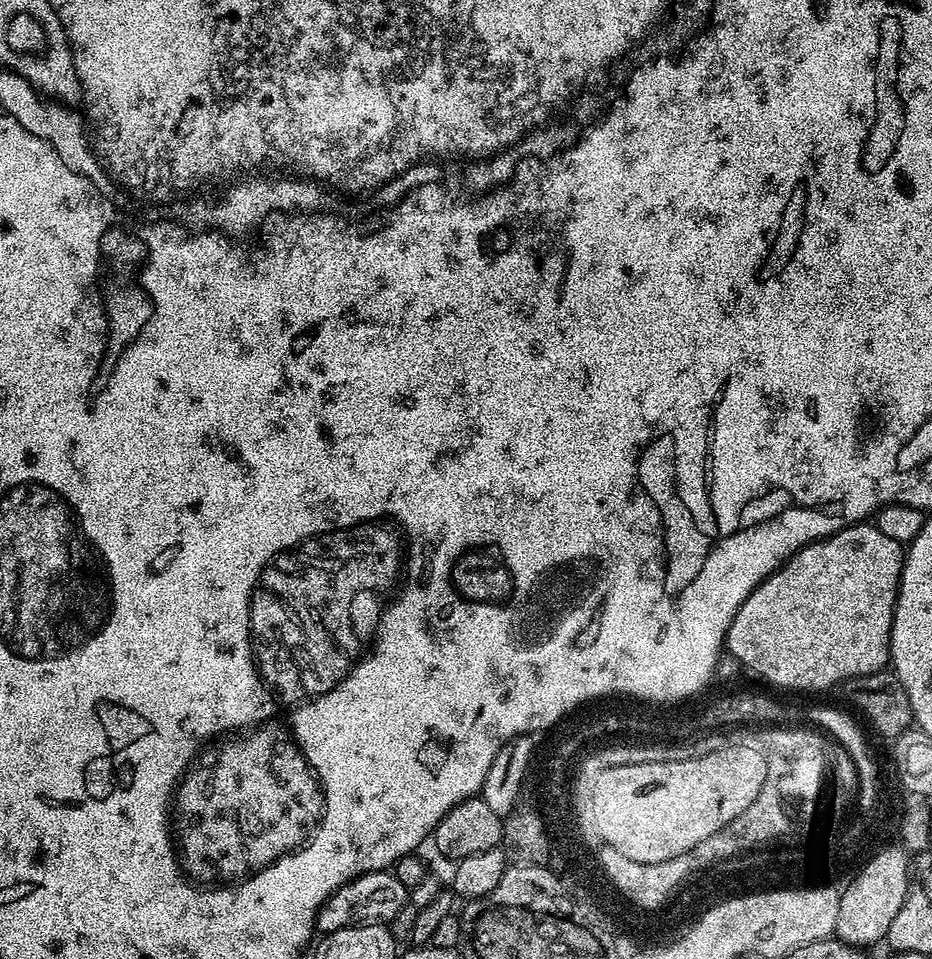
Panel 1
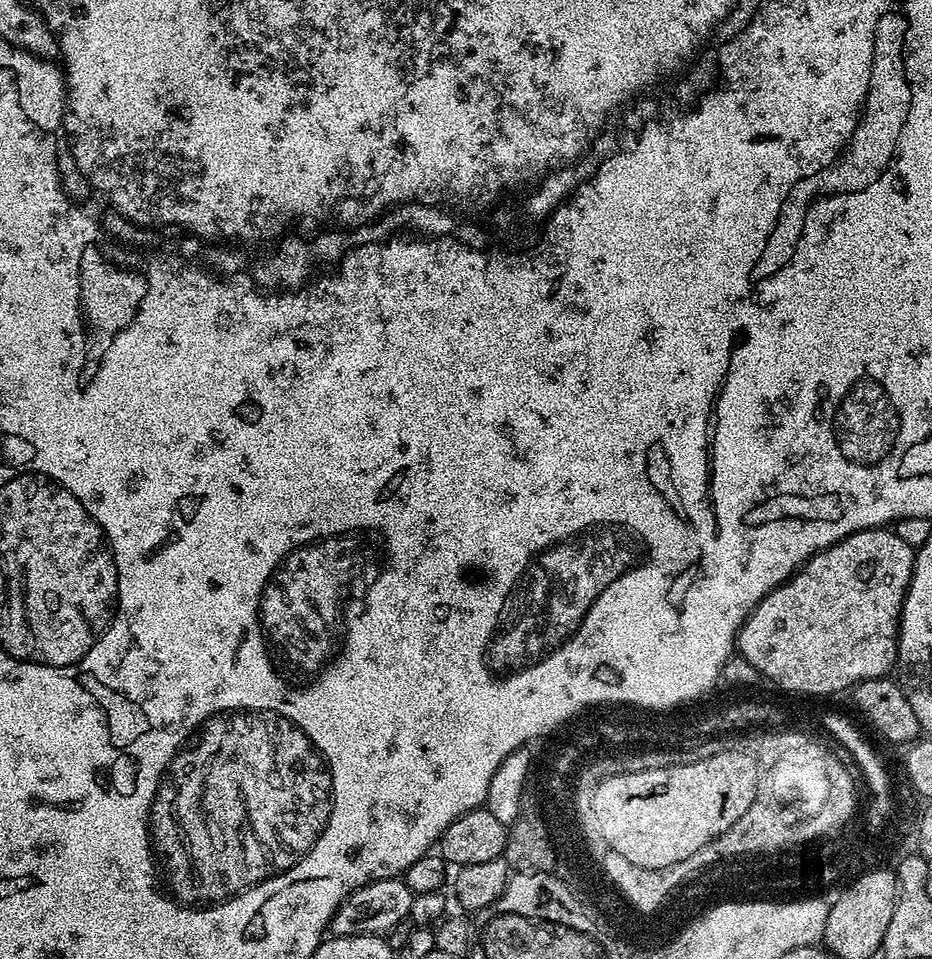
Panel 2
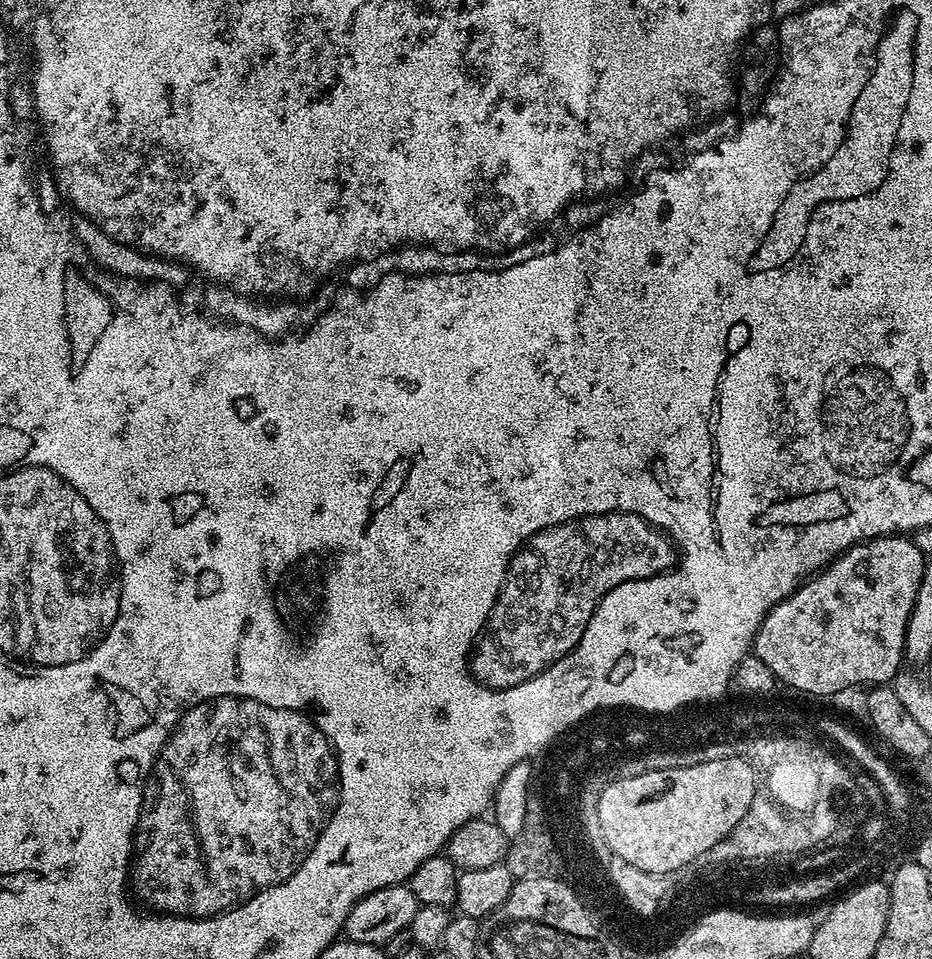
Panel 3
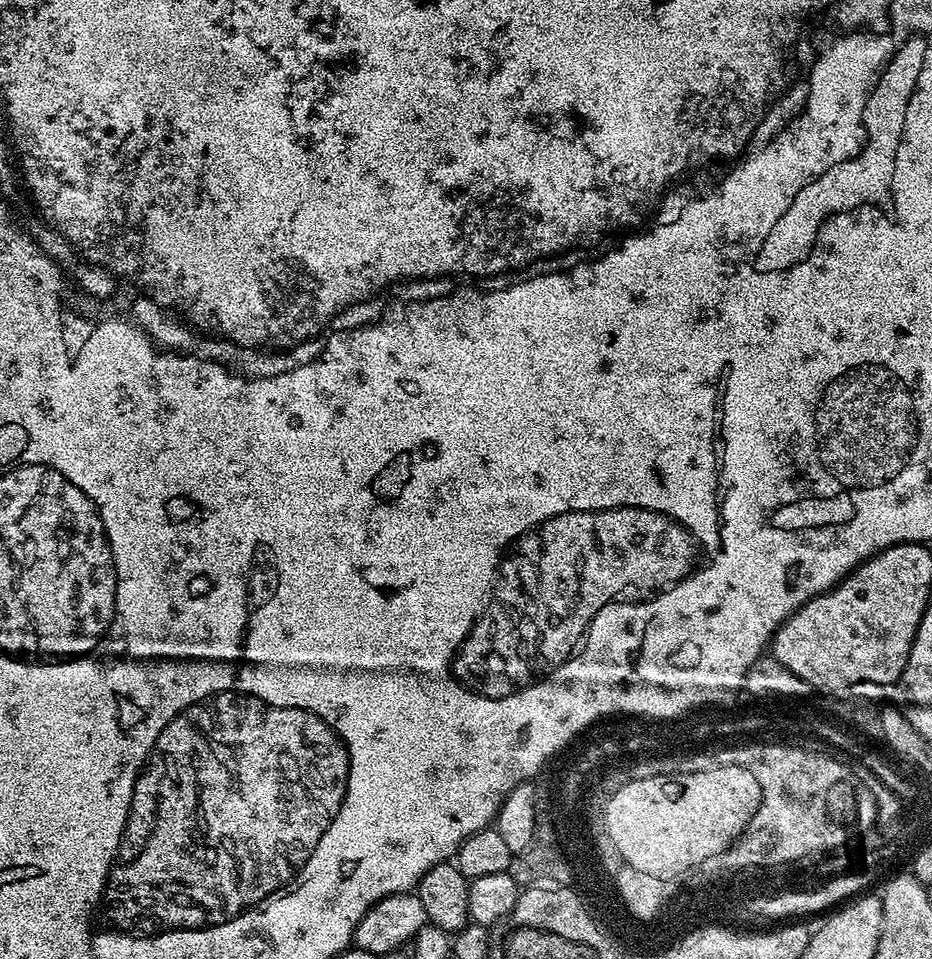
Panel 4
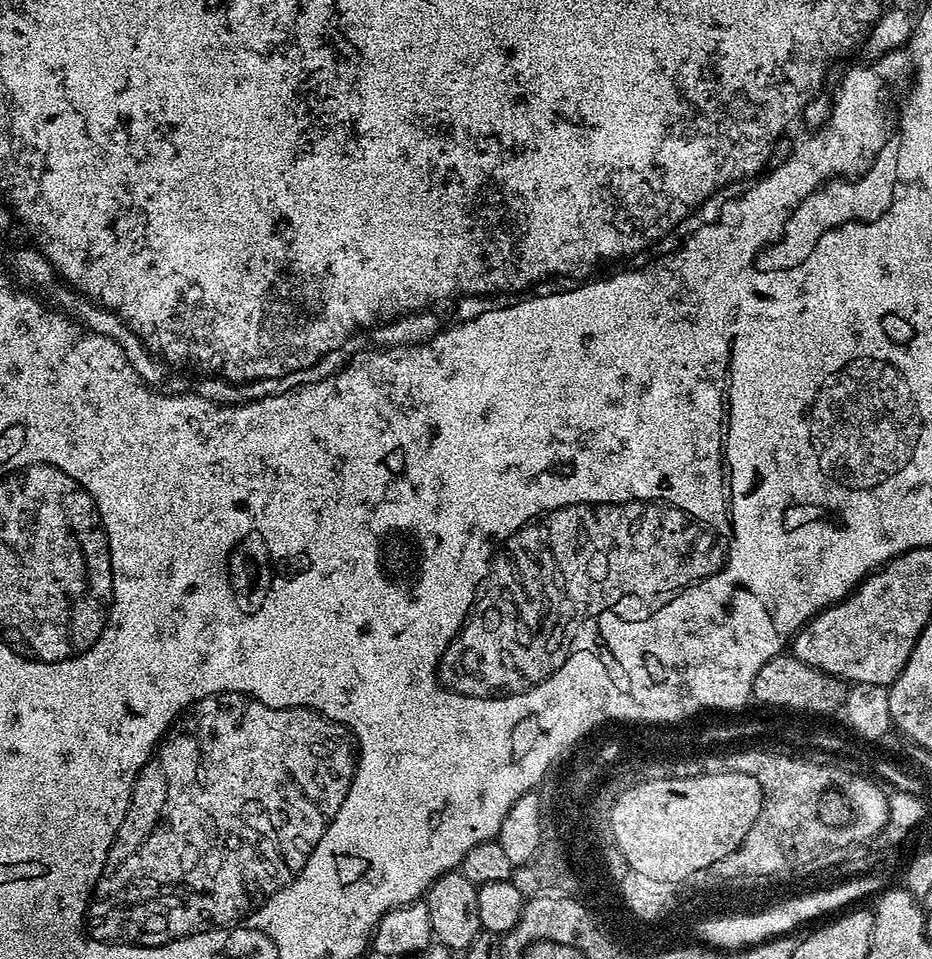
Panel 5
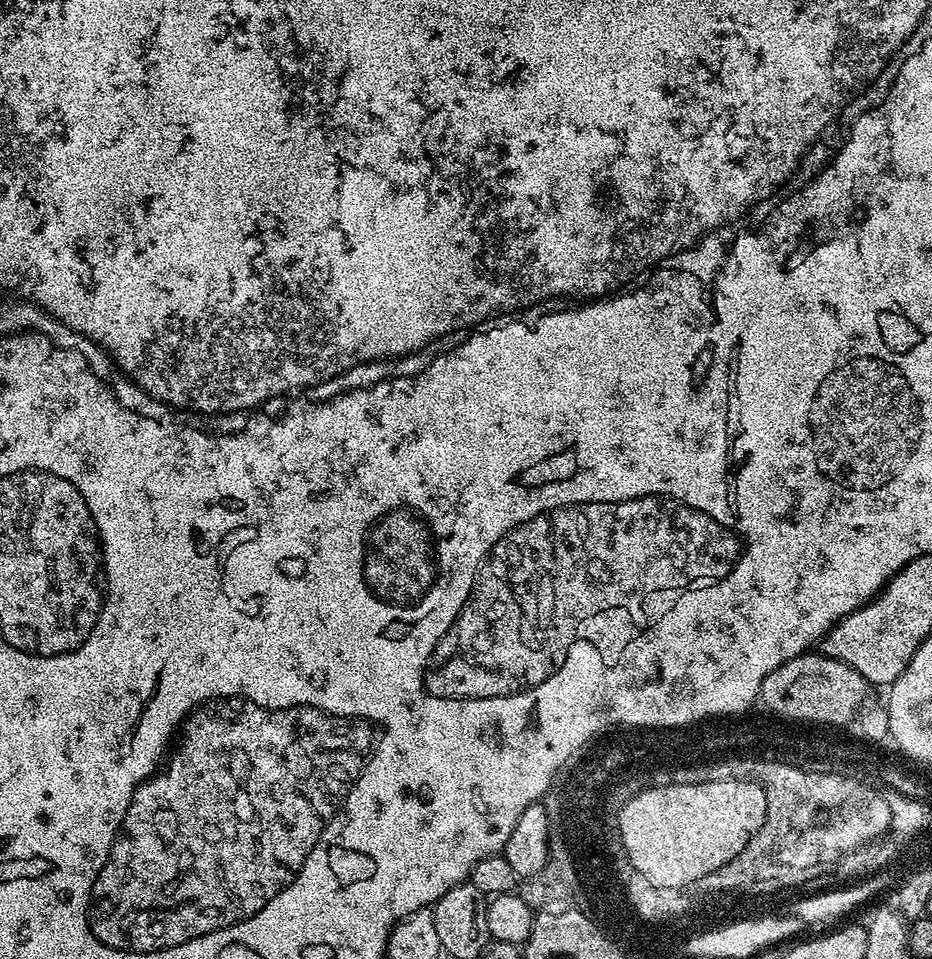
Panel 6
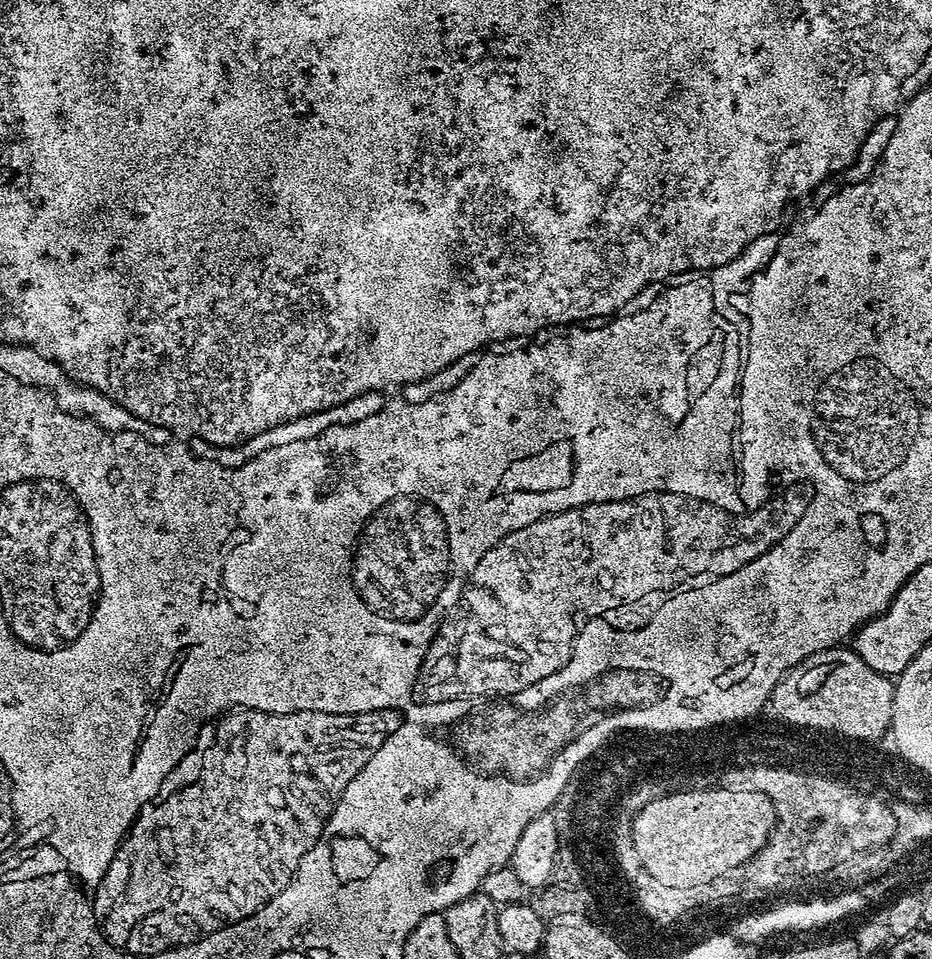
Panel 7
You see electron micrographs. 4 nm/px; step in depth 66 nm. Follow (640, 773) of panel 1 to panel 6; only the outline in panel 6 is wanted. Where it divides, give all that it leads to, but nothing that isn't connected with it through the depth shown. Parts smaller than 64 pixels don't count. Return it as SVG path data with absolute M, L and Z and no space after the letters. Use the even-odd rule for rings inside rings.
M724 780L720 782L702 782L701 784L676 785L669 783L647 788L636 796L625 802L618 819L618 830L620 826L620 840L624 843L624 852L628 860L633 864L635 871L649 879L652 886L656 888L670 888L673 890L684 890L687 884L695 885L697 882L708 878L712 872L718 872L722 866L726 866L732 859L738 858L753 836L764 826L767 818L767 798L763 785L754 780Z

